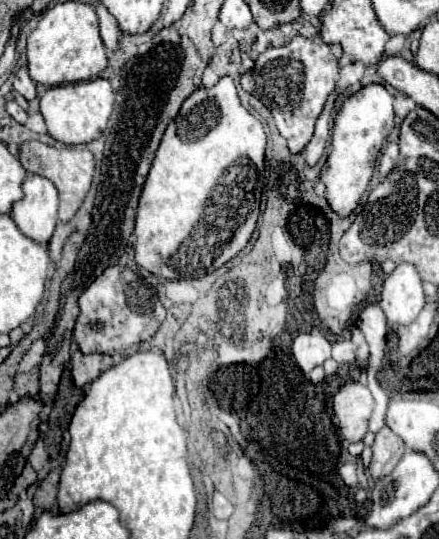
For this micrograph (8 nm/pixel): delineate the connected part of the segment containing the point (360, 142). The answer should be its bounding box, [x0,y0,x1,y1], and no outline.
[321,83,393,217]

